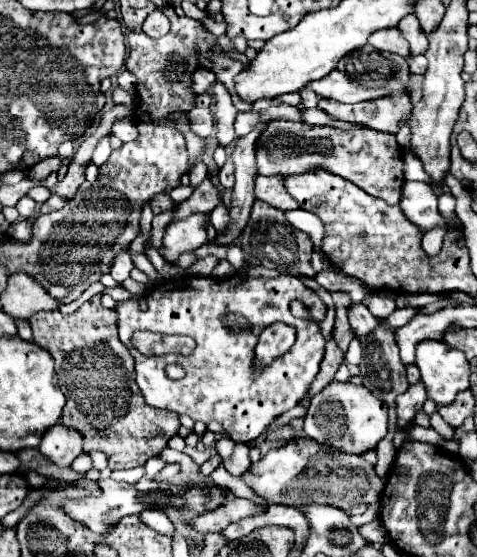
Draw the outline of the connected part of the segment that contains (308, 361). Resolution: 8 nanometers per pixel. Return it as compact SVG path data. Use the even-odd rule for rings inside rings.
M260 265L256 269L240 269L222 281L212 277L186 277L184 281L178 281L178 285L164 283L152 289L146 295L146 303L146 311L138 309L138 303L132 299L116 307L120 339L136 361L136 383L142 389L146 403L178 415L188 415L194 421L218 421L234 441L252 443L260 437L274 417L298 405L320 371L326 343L320 321L326 317L326 305L294 275L284 275ZM248 279L254 279L254 283ZM292 301L304 303L312 319L294 317L290 311ZM274 321L286 321L298 327L298 339L288 353L256 373L254 347L260 333ZM134 331L188 335L196 341L196 349L188 357L146 357L130 341ZM172 363L184 367L184 379L174 381L164 373L164 367Z

